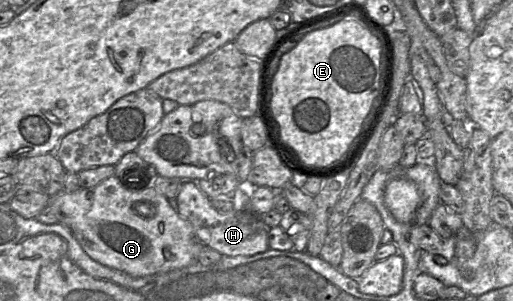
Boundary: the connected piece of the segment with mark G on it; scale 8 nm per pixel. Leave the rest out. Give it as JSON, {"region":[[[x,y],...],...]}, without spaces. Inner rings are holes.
{"region":[[[115,174],[93,188],[79,188],[74,192],[60,192],[51,197],[50,206],[55,206],[61,214],[61,224],[70,229],[82,249],[96,262],[139,278],[165,273],[187,267],[198,259],[199,243],[189,221],[181,217],[169,204],[168,199],[157,189],[152,180],[141,178],[137,187],[127,187]],[[144,203],[152,208],[150,215],[140,214],[135,205]]]}

